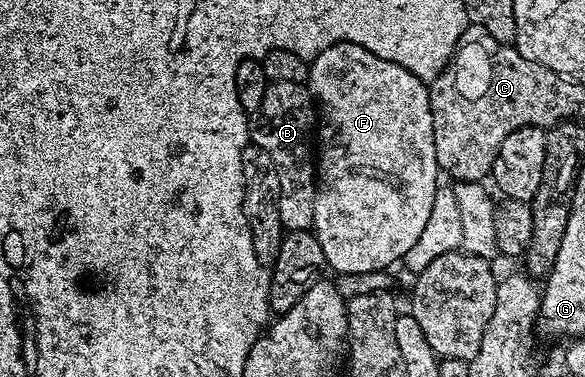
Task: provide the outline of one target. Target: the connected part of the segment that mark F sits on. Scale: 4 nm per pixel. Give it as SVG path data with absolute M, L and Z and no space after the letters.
M336 44L335 46L327 46L327 50L323 50L317 56L314 56L309 65L309 78L307 87L313 93L313 99L319 105L320 115L325 120L325 141L320 141L319 144L319 167L317 173L317 193L313 201L315 202L315 218L313 219L312 233L317 237L319 246L323 246L323 258L326 265L330 269L334 268L334 273L337 274L367 274L368 272L379 272L382 270L392 269L392 264L404 261L407 250L411 250L411 246L415 246L415 241L418 240L419 234L423 234L423 226L427 226L427 218L431 215L431 206L435 203L435 194L439 187L439 169L437 159L435 158L435 134L433 133L433 119L431 118L431 102L429 101L429 90L426 81L415 78L415 74L411 74L407 70L403 70L403 66L399 66L395 62L387 62L387 58L379 58L375 54L371 54L371 50L363 50L363 46L355 46L354 44Z

